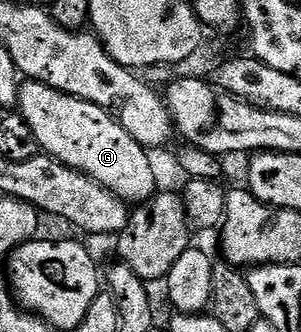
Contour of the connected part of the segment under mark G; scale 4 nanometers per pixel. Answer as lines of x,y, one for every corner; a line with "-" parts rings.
25,79
20,85
18,111
34,129
41,153
86,173
129,205
139,206
156,195
156,168
148,157
151,156
149,149
130,138
106,109
54,90
40,80

